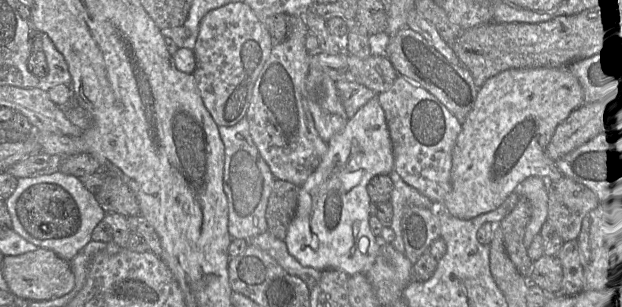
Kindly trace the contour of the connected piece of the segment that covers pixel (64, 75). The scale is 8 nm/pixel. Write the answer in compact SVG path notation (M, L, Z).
M38 32L42 40L42 51L45 54L48 73L44 78L39 78L38 88L48 91L58 84L71 84L71 75L64 56L56 49L51 39L42 32Z

